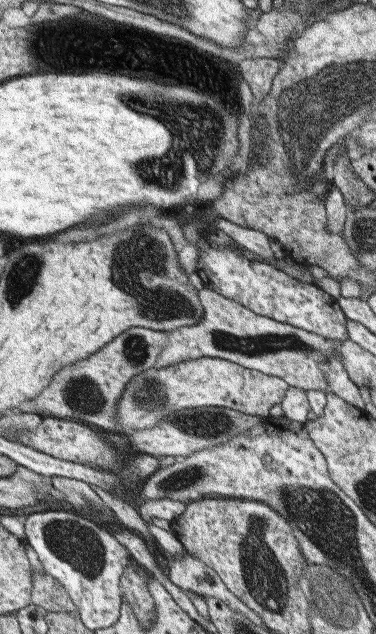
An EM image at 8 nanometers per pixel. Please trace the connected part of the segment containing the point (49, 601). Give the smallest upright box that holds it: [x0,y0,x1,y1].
[33,572,80,613]

